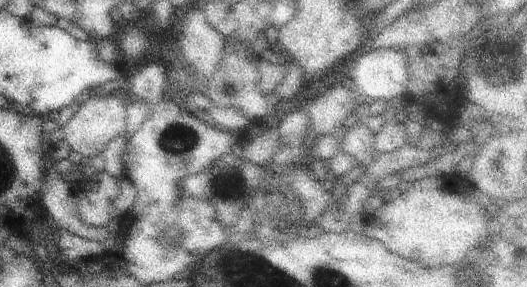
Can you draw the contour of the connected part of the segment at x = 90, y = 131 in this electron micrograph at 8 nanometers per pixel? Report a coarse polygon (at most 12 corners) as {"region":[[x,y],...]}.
{"region":[[123,95],[83,98],[64,128],[72,150],[102,155],[127,131]]}

